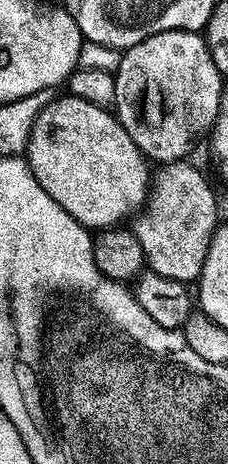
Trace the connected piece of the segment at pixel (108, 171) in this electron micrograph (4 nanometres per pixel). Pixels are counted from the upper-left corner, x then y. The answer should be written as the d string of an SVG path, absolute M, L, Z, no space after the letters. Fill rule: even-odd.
M57 96L36 116L24 157L40 188L81 226L117 226L146 199L152 177L148 159L107 107L65 97Z

